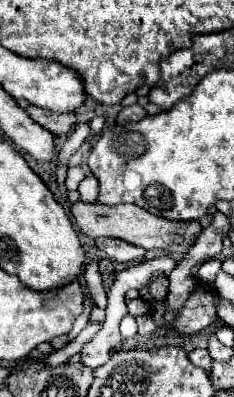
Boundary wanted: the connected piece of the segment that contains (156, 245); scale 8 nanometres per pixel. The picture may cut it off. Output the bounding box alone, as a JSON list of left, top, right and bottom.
[70,202,202,254]

